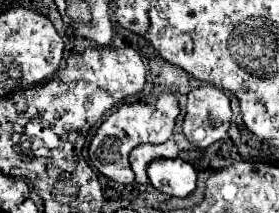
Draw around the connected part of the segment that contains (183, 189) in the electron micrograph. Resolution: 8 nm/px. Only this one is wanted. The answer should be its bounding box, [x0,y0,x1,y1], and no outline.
[147,158,195,196]

